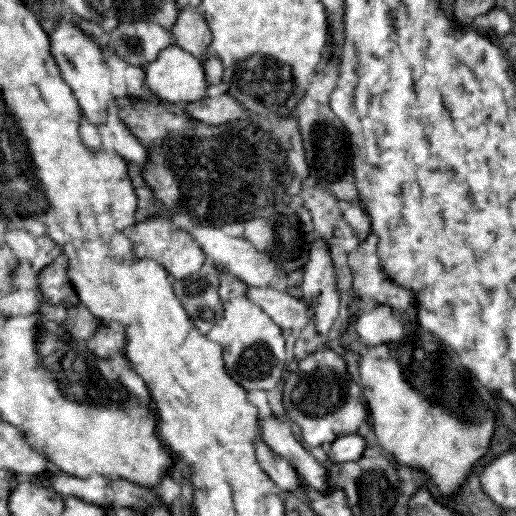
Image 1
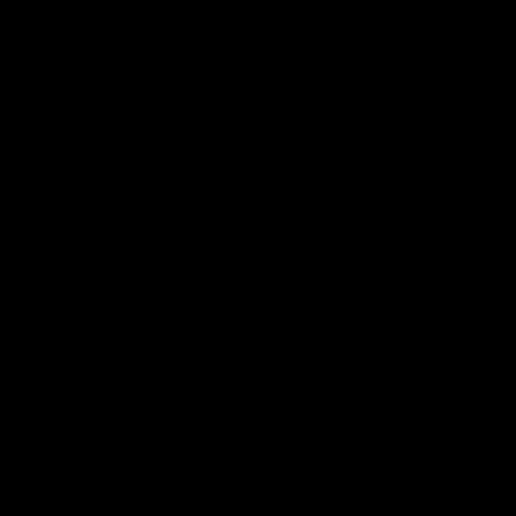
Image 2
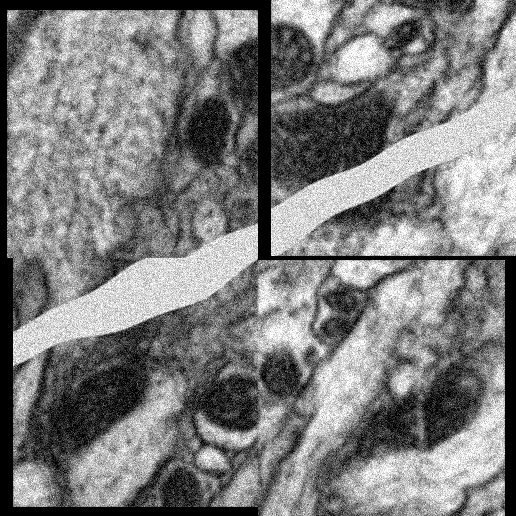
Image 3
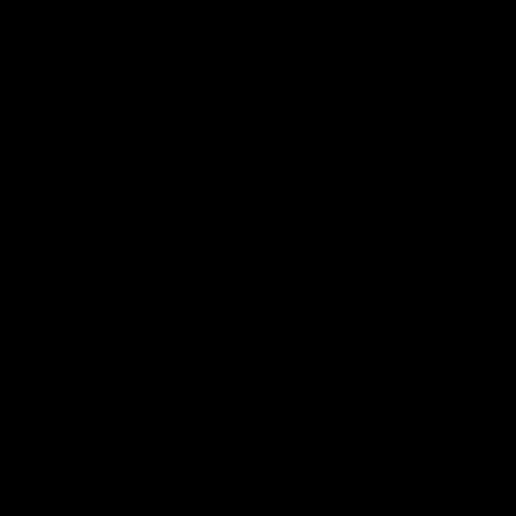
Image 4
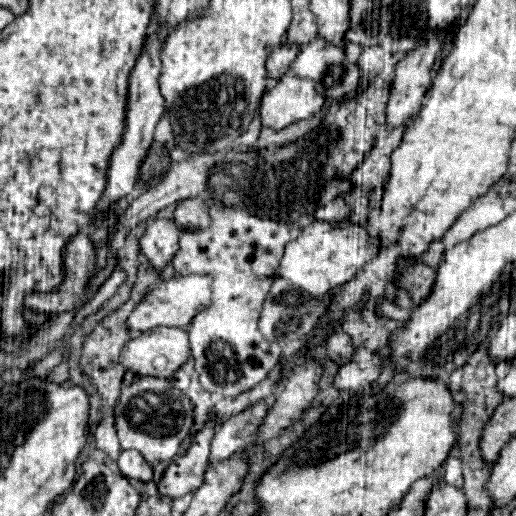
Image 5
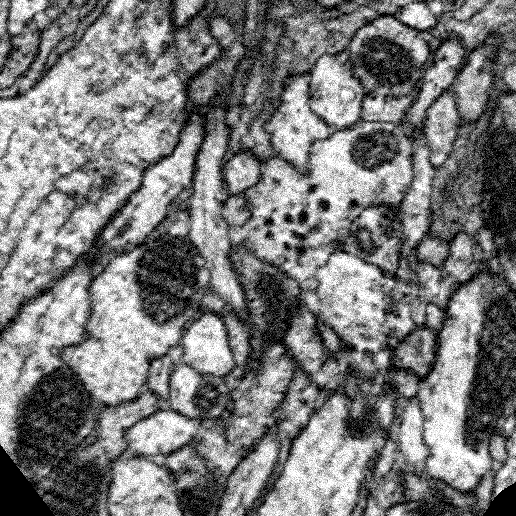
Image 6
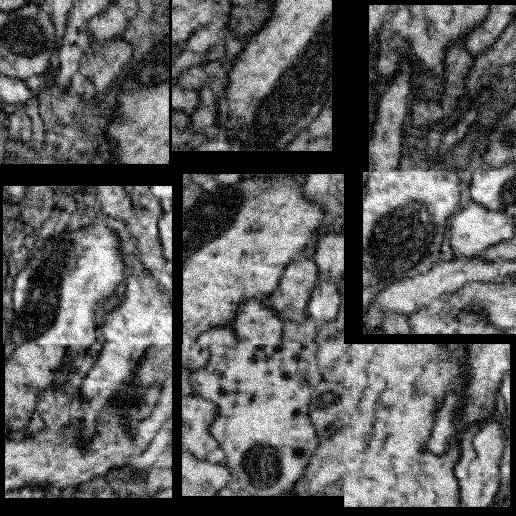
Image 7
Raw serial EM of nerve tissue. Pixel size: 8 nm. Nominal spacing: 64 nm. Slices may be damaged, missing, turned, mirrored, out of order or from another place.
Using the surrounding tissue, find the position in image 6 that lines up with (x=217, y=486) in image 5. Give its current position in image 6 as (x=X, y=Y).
(x=481, y=74)

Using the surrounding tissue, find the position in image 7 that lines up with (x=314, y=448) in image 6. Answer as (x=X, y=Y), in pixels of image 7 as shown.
(x=99, y=400)

